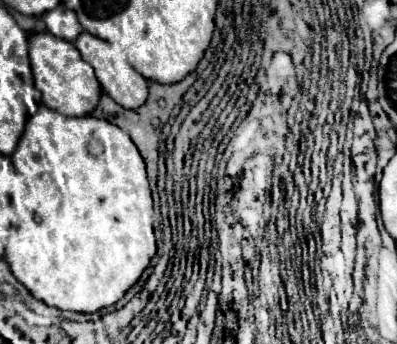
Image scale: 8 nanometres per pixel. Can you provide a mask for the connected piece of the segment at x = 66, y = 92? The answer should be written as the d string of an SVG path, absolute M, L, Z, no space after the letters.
M40 32L29 37L28 54L36 88L41 92L41 101L64 116L86 116L96 108L102 88L94 76L92 66L82 60L76 46L68 40L56 38L54 34Z

